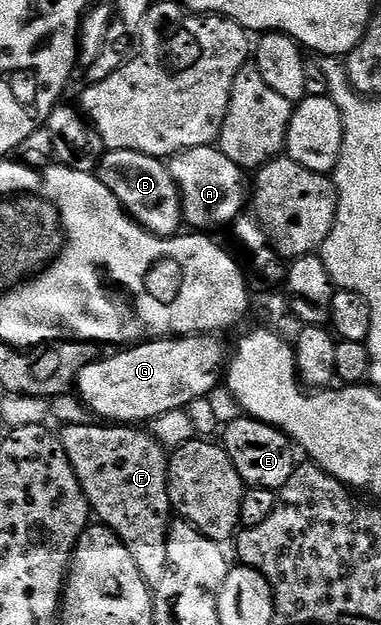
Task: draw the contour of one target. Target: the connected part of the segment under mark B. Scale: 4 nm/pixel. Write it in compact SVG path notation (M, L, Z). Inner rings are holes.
M129 149L104 150L97 174L105 189L109 189L109 193L117 197L117 201L128 215L149 233L169 239L184 230L183 198L179 186L173 181L170 166L164 160Z

